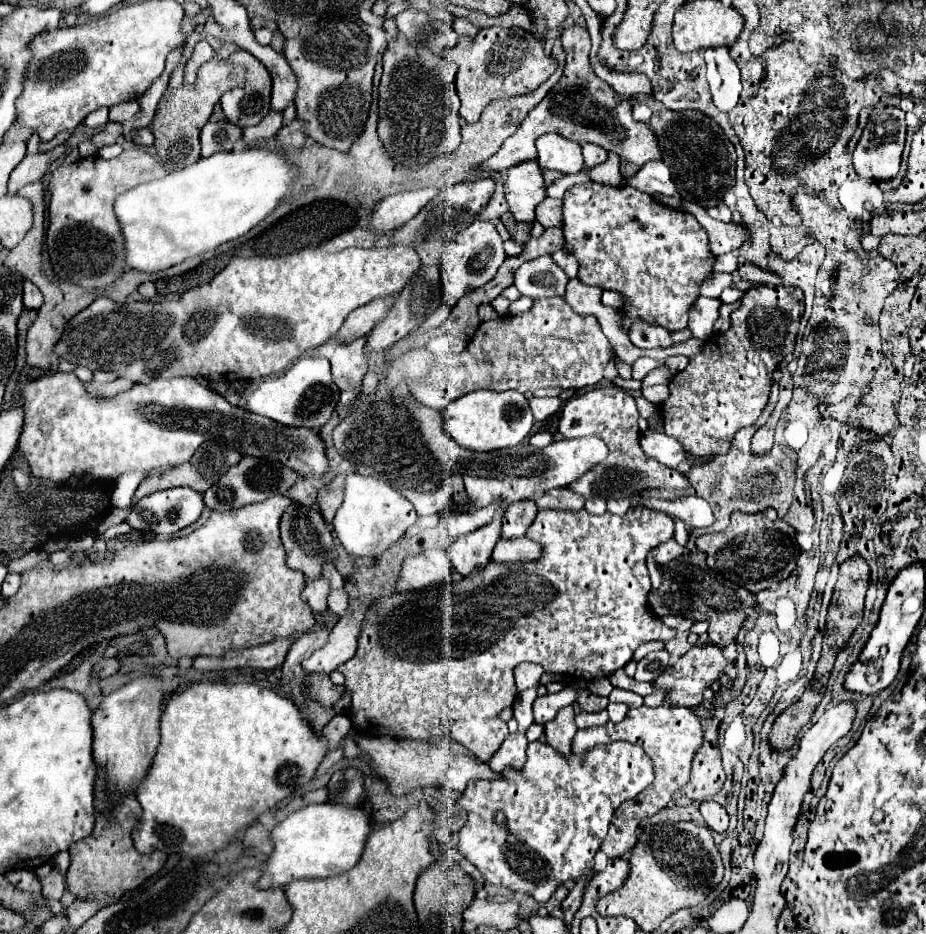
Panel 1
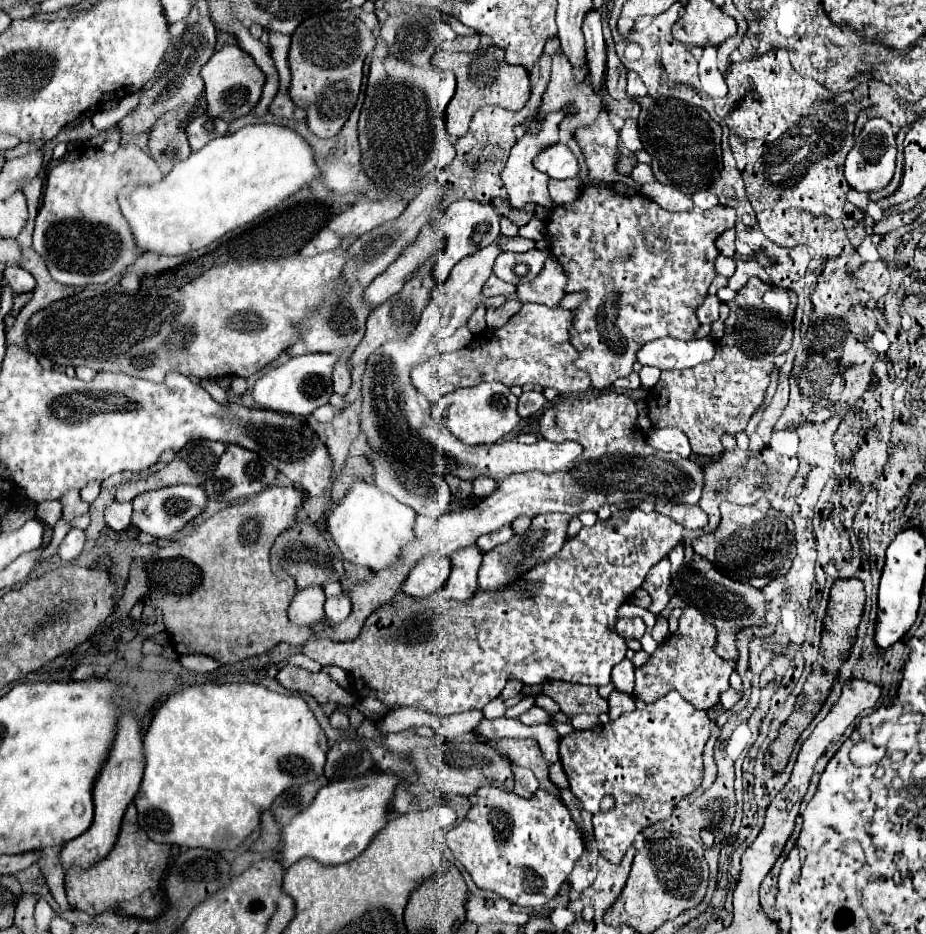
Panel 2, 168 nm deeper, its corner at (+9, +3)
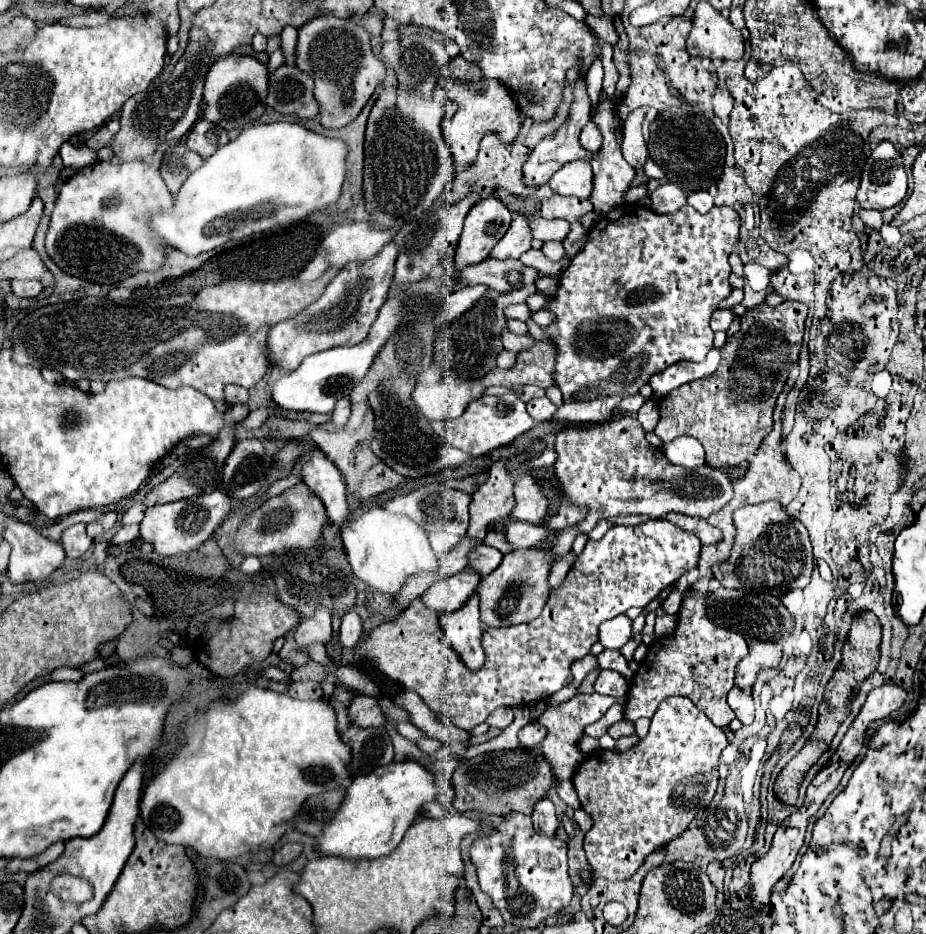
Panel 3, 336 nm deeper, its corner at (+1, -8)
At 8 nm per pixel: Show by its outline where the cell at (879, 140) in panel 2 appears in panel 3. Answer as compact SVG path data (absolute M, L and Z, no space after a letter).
M880 142L862 168L858 204L868 210L886 210L906 196L906 172L900 152L890 142Z

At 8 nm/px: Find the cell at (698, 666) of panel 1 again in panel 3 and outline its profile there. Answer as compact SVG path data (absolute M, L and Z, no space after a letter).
M688 586L688 590L682 596L682 606L680 606L680 612L678 612L678 624L676 624L674 634L656 638L648 646L648 654L642 660L638 672L632 676L630 690L626 694L628 700L626 700L626 706L624 706L624 718L628 722L634 724L638 718L652 718L658 704L668 696L686 696L686 698L690 698L712 720L712 724L720 726L720 728L728 726L736 718L732 708L726 702L726 694L734 684L738 662L748 654L748 644L740 634L714 626L706 616L706 604L708 604L706 596L698 596L694 586Z

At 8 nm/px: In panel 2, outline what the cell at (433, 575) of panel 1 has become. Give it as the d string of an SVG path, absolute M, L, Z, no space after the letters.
M426 555L412 567L412 571L408 573L400 591L414 595L414 597L428 597L444 587L448 575L450 575L448 557Z

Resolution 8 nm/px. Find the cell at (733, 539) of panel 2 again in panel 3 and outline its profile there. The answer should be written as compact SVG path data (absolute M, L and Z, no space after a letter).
M770 500L738 508L734 512L734 524L736 524L736 542L730 558L722 564L714 564L712 568L714 578L724 588L764 592L770 582L774 594L782 596L788 590L806 588L810 584L814 572L814 556L808 532L798 518L790 516L780 506L780 502Z

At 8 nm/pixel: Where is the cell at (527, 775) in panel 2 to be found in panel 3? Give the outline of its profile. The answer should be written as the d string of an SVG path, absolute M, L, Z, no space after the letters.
M546 798L540 800L534 806L534 814L532 814L532 824L536 828L536 832L542 832L544 836L554 836L558 830L558 818L554 812L554 804Z

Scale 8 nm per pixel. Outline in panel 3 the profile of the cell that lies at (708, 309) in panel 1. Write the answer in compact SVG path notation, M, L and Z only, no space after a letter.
M718 308L718 310L712 314L712 322L710 322L710 326L712 326L714 332L716 332L716 330L728 330L732 318L734 318L732 310L722 310L722 308Z

